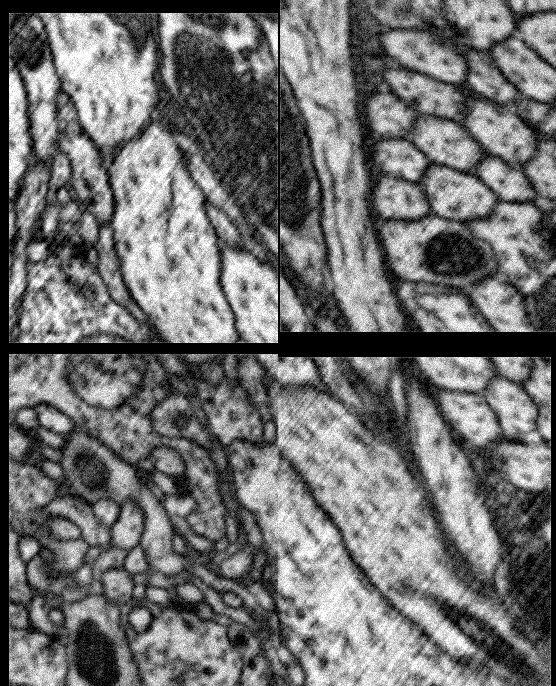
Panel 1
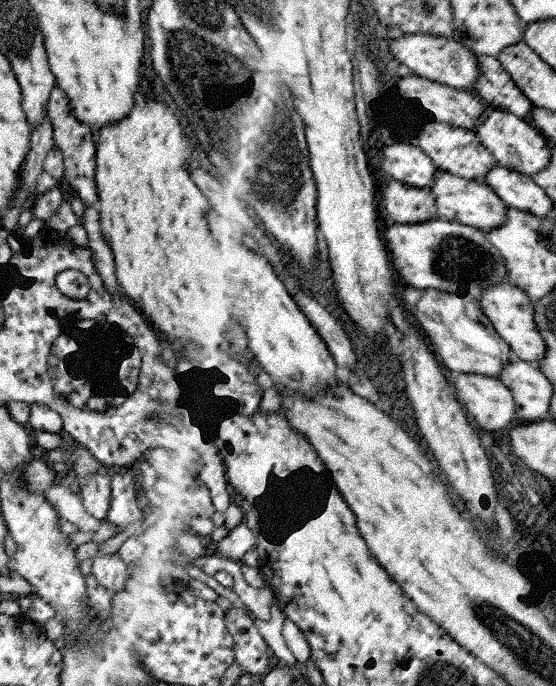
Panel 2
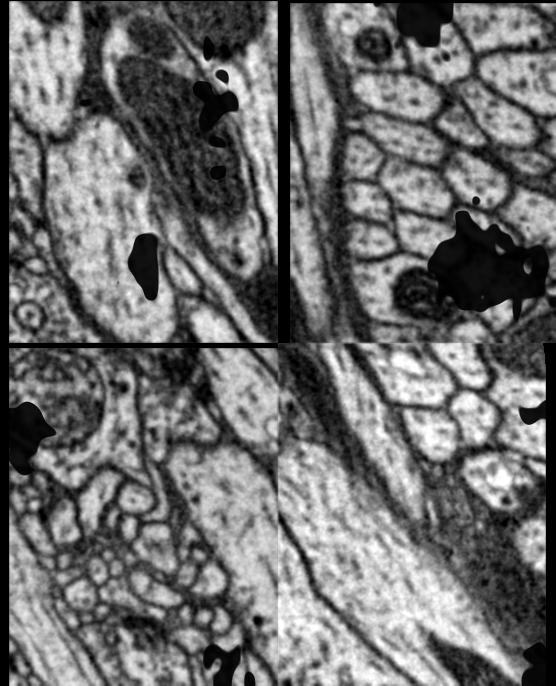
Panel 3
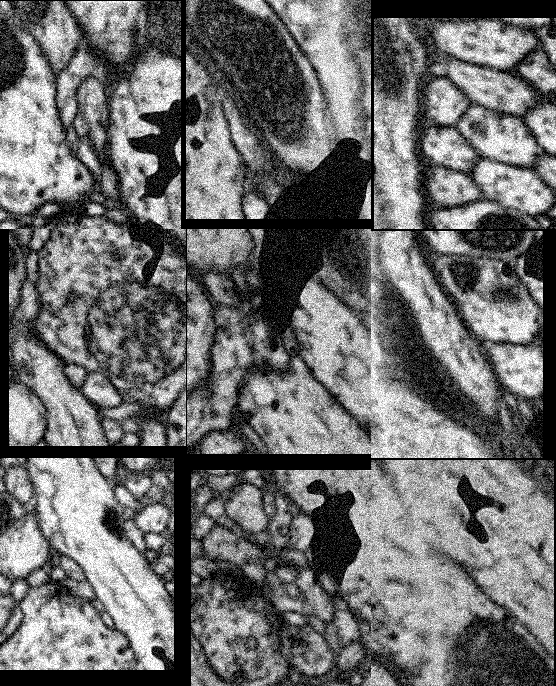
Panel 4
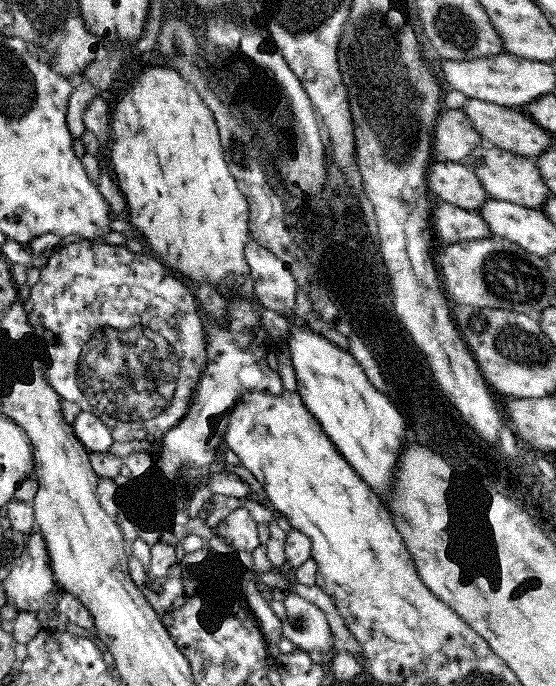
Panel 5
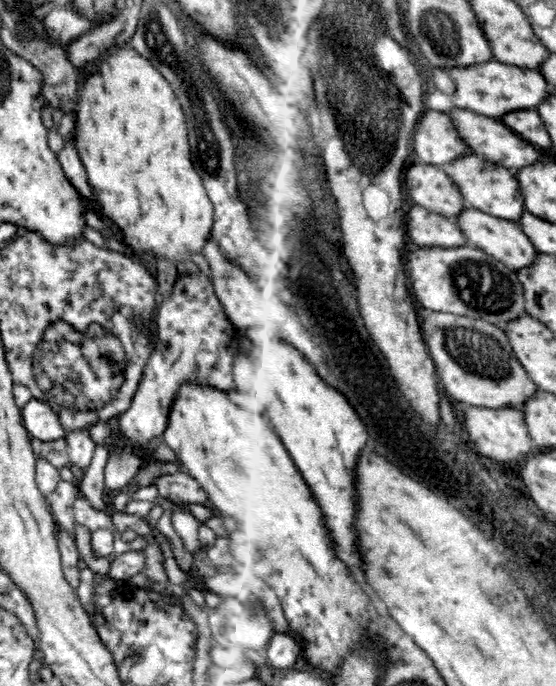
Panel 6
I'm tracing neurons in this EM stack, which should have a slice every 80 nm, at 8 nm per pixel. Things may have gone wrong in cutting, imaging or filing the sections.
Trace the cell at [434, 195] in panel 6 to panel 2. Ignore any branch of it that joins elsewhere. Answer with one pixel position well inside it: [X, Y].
[405, 163]

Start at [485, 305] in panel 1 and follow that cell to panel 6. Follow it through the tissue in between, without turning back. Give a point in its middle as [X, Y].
[543, 358]

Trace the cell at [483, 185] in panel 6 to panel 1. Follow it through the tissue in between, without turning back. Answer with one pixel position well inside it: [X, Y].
[445, 142]

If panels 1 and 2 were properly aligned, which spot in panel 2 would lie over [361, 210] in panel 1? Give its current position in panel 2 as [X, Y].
[361, 214]

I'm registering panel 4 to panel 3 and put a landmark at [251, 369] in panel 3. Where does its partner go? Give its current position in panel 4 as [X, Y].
[329, 309]

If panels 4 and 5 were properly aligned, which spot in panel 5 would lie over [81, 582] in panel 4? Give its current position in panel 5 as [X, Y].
[85, 627]

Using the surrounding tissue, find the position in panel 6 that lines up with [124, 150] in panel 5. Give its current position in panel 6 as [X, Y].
[94, 142]

